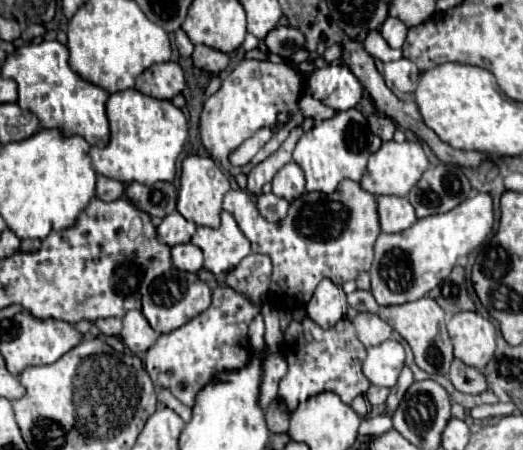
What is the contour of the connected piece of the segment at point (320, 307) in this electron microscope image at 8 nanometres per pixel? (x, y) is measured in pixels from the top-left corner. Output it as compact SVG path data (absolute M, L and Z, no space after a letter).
M321 280L313 298L307 304L307 314L313 322L321 328L335 326L347 312L347 298L341 286L333 284L331 280Z

